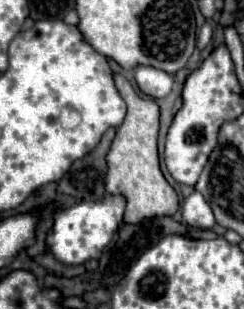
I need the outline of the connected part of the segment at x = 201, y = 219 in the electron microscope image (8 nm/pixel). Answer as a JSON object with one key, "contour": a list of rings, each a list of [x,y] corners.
{"contour":[[[193,192],[191,196],[185,198],[183,206],[183,224],[191,226],[191,228],[213,228],[215,224],[215,216],[211,212],[211,206],[205,202],[205,198],[199,192]]]}

